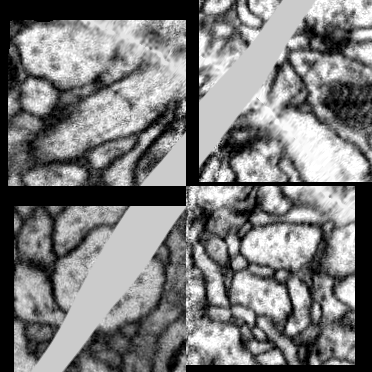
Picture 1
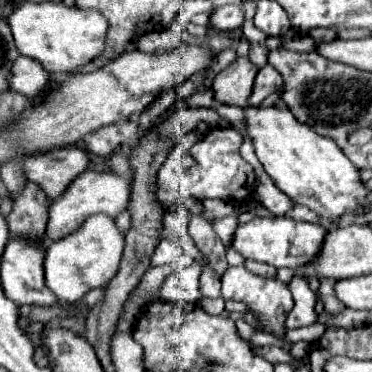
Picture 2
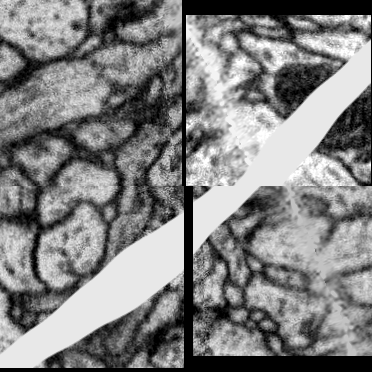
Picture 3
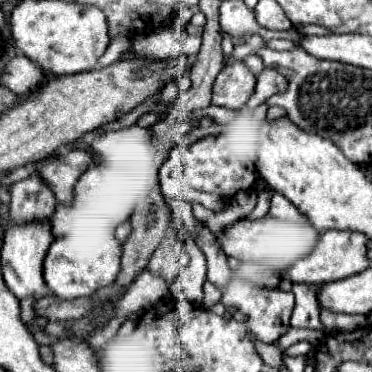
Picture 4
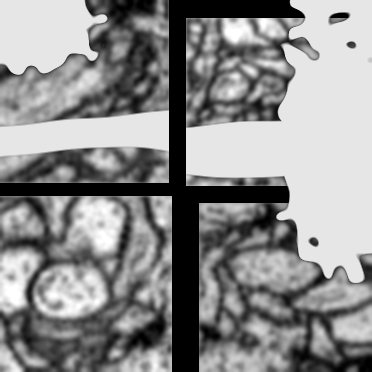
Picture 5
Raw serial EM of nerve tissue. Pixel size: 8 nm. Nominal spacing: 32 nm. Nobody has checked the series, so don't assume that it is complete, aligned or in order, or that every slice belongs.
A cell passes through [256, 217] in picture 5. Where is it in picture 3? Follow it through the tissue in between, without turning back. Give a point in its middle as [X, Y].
[210, 177]

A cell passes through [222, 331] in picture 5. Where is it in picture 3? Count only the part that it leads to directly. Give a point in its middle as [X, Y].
[234, 294]

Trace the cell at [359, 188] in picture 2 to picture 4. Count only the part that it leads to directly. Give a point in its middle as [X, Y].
[315, 176]

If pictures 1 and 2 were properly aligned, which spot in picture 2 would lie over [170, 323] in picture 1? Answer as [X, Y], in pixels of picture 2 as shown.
[132, 287]

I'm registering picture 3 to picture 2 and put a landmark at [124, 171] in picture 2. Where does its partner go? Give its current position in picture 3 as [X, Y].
[112, 166]

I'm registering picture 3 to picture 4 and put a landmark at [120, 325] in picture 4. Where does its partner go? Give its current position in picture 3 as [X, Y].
[137, 347]

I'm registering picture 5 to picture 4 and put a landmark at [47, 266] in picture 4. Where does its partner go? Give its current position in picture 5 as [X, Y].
[35, 291]

